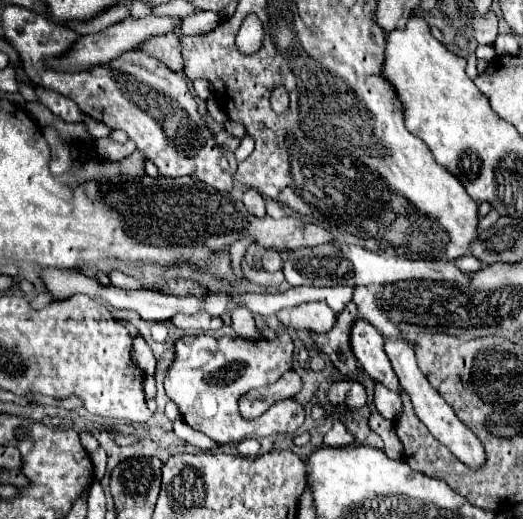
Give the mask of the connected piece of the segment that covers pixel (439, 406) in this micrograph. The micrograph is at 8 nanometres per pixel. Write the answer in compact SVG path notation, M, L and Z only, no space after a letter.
M384 337L384 351L386 351L386 355L388 355L388 359L390 359L390 363L392 363L392 367L394 367L394 371L396 371L396 375L398 375L398 379L400 379L400 385L406 389L406 393L410 395L410 399L412 399L412 403L414 403L414 411L416 411L416 415L420 417L420 421L430 429L430 433L442 443L442 445L446 445L462 463L466 463L466 465L470 465L470 467L478 467L478 465L482 465L484 463L484 447L482 447L482 443L478 441L478 437L454 415L454 411L452 411L452 407L438 395L438 391L434 391L432 387L430 387L430 383L424 379L424 375L422 375L422 371L418 369L418 365L416 365L416 355L414 355L414 349L410 347L410 343L408 343L408 339L386 339Z

